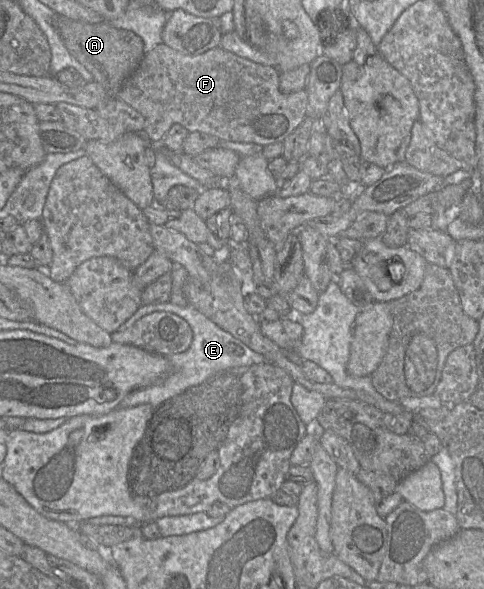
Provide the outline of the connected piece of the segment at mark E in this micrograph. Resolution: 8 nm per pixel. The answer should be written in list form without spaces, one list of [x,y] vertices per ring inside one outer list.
[[[171,302],[148,305],[142,304],[118,330],[122,331],[130,328],[137,320],[147,314],[162,311],[174,313],[183,318],[190,325],[193,332],[192,343],[186,351],[167,357],[171,366],[171,371],[163,380],[152,386],[130,392],[119,403],[118,408],[131,408],[141,404],[149,404],[152,407],[157,408],[169,399],[181,394],[190,387],[199,385],[219,372],[229,370],[242,373],[250,366],[266,361],[262,354],[252,350],[190,304],[184,307],[175,305]]]

